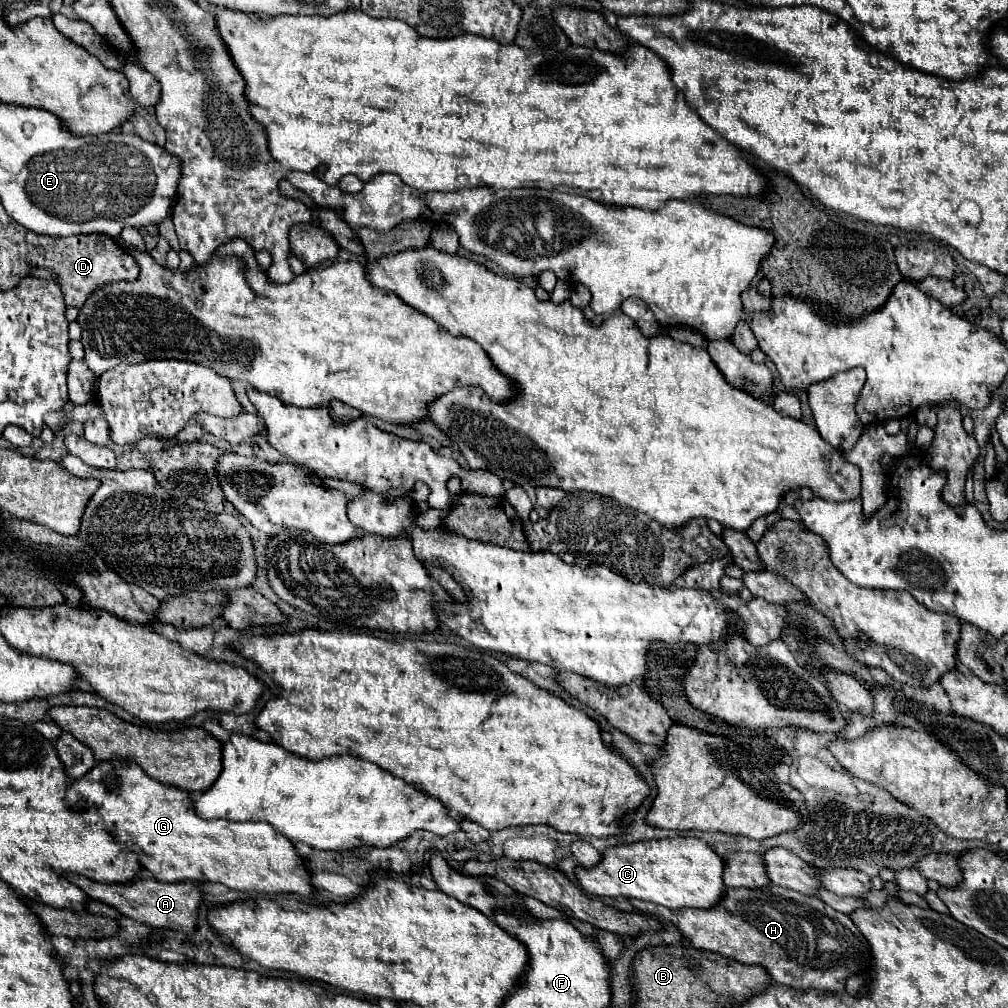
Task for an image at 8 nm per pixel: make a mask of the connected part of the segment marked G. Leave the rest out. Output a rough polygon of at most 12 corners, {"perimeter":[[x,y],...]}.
{"perimeter":[[135,762],[69,782],[161,882],[313,894],[265,822],[207,822]]}

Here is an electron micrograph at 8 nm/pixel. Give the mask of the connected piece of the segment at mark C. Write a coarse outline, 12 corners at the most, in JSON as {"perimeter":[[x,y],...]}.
{"perimeter":[[701,838],[605,848],[577,866],[593,896],[711,908],[723,860]]}

